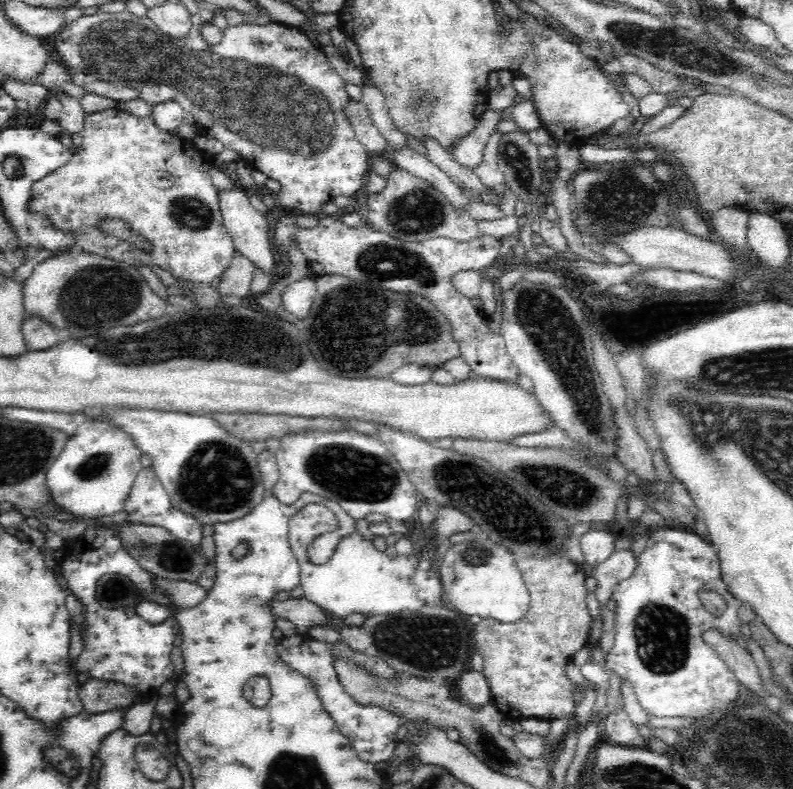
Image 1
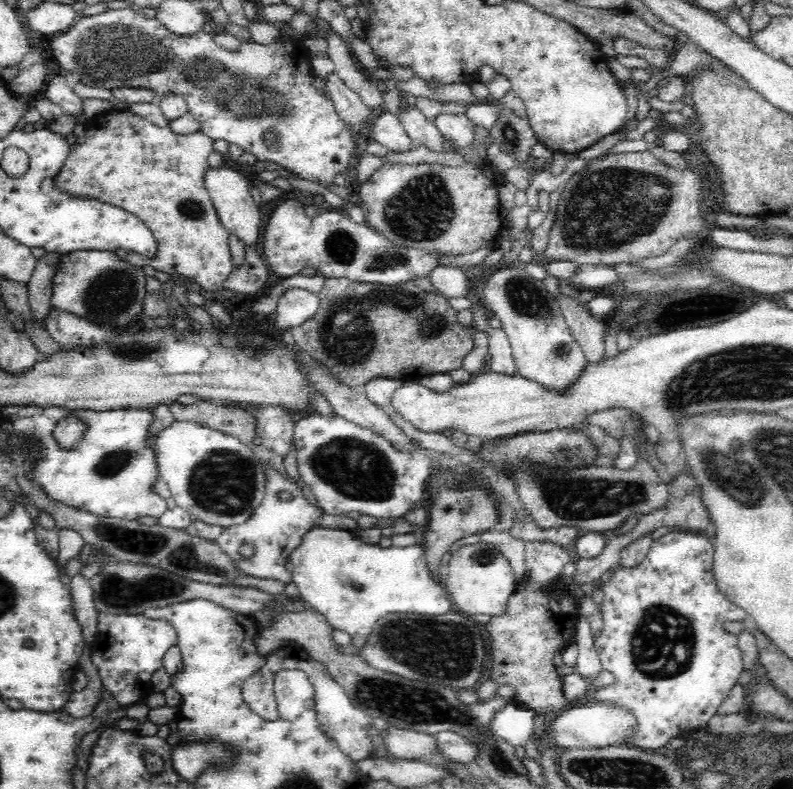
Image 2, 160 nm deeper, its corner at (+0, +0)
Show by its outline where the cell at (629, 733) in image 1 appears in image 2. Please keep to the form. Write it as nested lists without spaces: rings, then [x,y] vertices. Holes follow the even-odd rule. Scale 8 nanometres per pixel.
[[[672,531],[654,540],[650,552],[640,564],[636,564],[632,568],[618,566],[609,580],[603,584],[604,601],[598,618],[603,619],[604,630],[600,632],[598,638],[594,638],[593,642],[601,662],[601,670],[612,673],[614,683],[597,688],[594,692],[594,698],[597,698],[598,701],[615,702],[615,704],[633,712],[633,716],[637,720],[637,729],[632,739],[634,739],[634,746],[640,747],[640,750],[646,750],[647,752],[662,751],[671,738],[684,737],[691,739],[694,732],[704,729],[710,718],[717,714],[718,706],[728,698],[730,690],[739,683],[739,678],[743,674],[742,656],[740,655],[738,640],[736,640],[736,636],[726,634],[722,630],[722,624],[724,622],[741,622],[747,614],[742,610],[742,607],[735,606],[726,600],[726,597],[717,587],[717,580],[713,573],[712,554],[714,554],[714,545],[710,543],[708,537],[704,535],[696,536],[696,533],[688,531]]]

